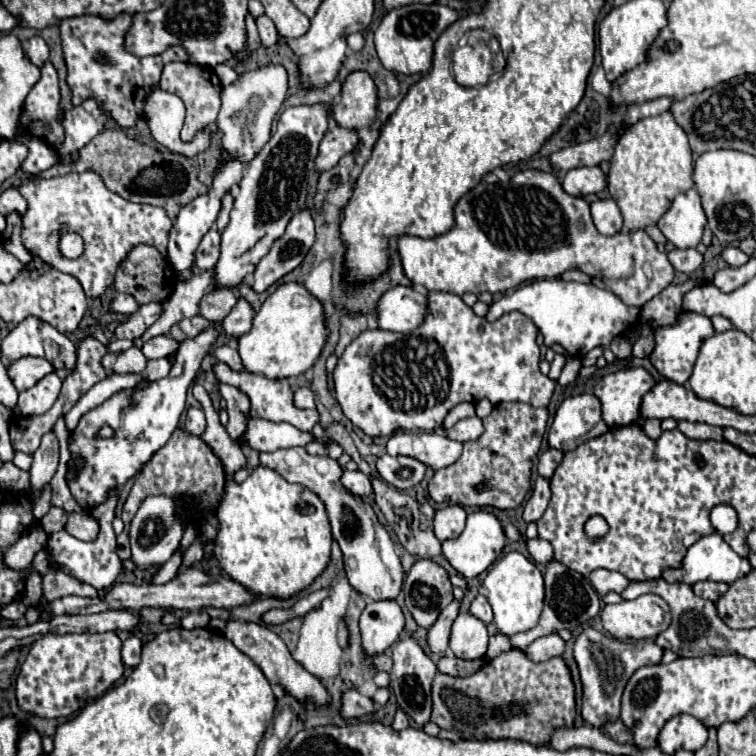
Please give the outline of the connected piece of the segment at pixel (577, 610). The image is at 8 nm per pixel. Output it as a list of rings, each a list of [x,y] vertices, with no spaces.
[[[552,560],[548,566],[546,566],[546,574],[544,574],[544,580],[546,580],[546,600],[544,600],[544,610],[542,610],[542,616],[538,620],[538,624],[528,630],[528,632],[520,632],[516,636],[510,638],[512,646],[514,648],[520,648],[524,650],[530,642],[534,642],[536,638],[540,636],[546,636],[546,634],[552,634],[554,630],[572,630],[584,622],[588,622],[590,618],[594,618],[600,610],[600,598],[596,594],[596,590],[592,588],[590,580],[580,576],[578,572],[572,572],[570,568],[566,568],[564,564]]]

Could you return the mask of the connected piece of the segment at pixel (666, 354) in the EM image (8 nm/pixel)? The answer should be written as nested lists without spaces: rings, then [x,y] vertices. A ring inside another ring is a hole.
[[[682,312],[678,316],[678,322],[676,326],[670,326],[670,328],[656,328],[654,330],[654,336],[656,336],[656,348],[654,352],[650,354],[650,362],[652,366],[666,378],[666,380],[672,380],[676,384],[684,384],[690,374],[692,374],[692,368],[694,368],[694,362],[696,362],[696,356],[698,356],[698,350],[700,350],[700,344],[710,338],[714,334],[714,328],[712,328],[712,322],[708,316],[700,316],[700,314],[694,314],[694,312]]]

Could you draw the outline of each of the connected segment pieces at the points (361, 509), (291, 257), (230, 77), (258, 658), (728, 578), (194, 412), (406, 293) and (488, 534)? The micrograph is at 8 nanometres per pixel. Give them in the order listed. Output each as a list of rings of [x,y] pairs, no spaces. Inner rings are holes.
[[[280,448],[270,454],[262,452],[260,462],[262,466],[276,470],[288,482],[302,484],[322,498],[332,524],[332,536],[344,554],[344,572],[350,586],[372,600],[396,600],[406,572],[400,564],[394,542],[388,530],[378,522],[372,506],[340,484],[342,468],[338,462],[328,456],[310,456],[304,448]]]
[[[308,210],[298,212],[282,238],[278,238],[270,252],[258,262],[254,272],[254,292],[264,292],[282,276],[298,268],[314,244],[314,222]]]
[[[220,64],[218,68],[216,68],[216,74],[218,74],[218,78],[220,78],[220,82],[226,86],[226,84],[232,84],[234,80],[236,80],[236,72],[230,68],[230,66],[226,66],[226,64]]]
[[[210,620],[210,628],[224,634],[238,650],[242,650],[246,656],[250,656],[258,666],[260,670],[264,672],[264,676],[274,682],[274,684],[280,684],[286,692],[290,692],[294,698],[298,700],[304,700],[304,698],[312,698],[314,704],[326,704],[330,700],[328,692],[324,690],[324,686],[320,684],[320,680],[316,676],[312,676],[310,672],[306,672],[302,666],[298,666],[294,660],[292,660],[292,654],[288,652],[286,644],[280,640],[280,636],[276,636],[270,628],[262,626],[262,624],[248,624],[248,622],[238,622],[238,620],[228,620],[228,622],[222,622],[222,620]]]
[[[710,534],[710,536],[704,536],[700,538],[694,546],[688,548],[686,552],[686,558],[684,558],[684,564],[680,570],[664,570],[662,578],[670,584],[674,582],[684,582],[684,584],[696,584],[700,580],[714,580],[714,582],[726,582],[726,584],[732,584],[734,580],[738,578],[744,578],[748,572],[752,570],[752,566],[748,564],[748,558],[742,558],[738,556],[726,542],[722,536],[718,534]]]
[[[188,408],[186,412],[186,422],[184,422],[186,430],[190,434],[202,434],[204,428],[206,428],[206,420],[204,420],[204,412],[200,408]]]
[[[396,286],[382,294],[376,310],[376,324],[380,330],[390,332],[412,332],[420,326],[426,314],[426,294],[416,292],[412,286]]]
[[[475,510],[473,513],[468,514],[464,532],[454,540],[442,542],[442,552],[444,552],[446,560],[464,578],[476,578],[482,572],[486,572],[488,566],[498,558],[502,548],[504,548],[504,530],[500,526],[498,518],[486,510]]]

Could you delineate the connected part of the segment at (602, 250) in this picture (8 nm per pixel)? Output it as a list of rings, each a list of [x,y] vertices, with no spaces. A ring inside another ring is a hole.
[[[526,170],[514,174],[508,182],[488,184],[480,180],[476,188],[464,194],[454,208],[456,224],[452,230],[436,238],[418,238],[418,236],[400,236],[398,254],[406,278],[412,284],[420,284],[426,290],[442,290],[456,296],[466,292],[508,292],[530,280],[558,278],[562,272],[576,268],[592,278],[600,278],[608,290],[620,296],[630,306],[644,306],[656,294],[660,294],[668,284],[674,282],[674,268],[666,256],[656,248],[656,242],[644,232],[622,230],[614,236],[604,236],[596,230],[590,204],[584,198],[568,196],[562,190],[558,178],[542,170]]]

